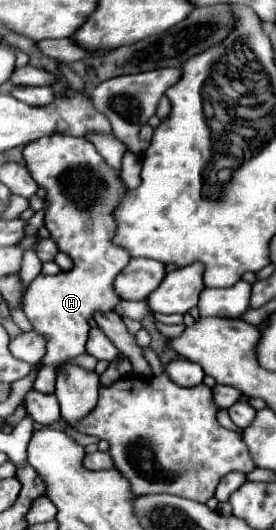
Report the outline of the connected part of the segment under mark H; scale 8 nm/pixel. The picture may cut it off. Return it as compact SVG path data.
M60 134L38 138L26 144L24 160L32 178L48 192L46 198L50 204L46 210L46 228L59 251L67 253L74 261L70 272L56 276L38 274L22 294L22 310L32 324L32 330L48 338L42 364L58 364L84 352L92 312L112 310L120 300L114 294L112 282L128 264L130 256L110 240L114 232L112 212L126 184L106 166L94 144L86 138Z

